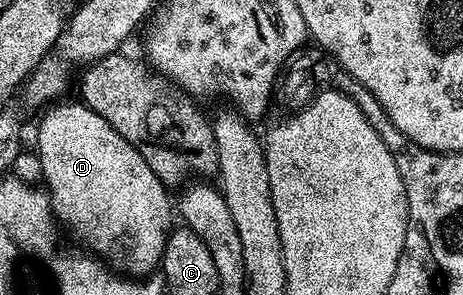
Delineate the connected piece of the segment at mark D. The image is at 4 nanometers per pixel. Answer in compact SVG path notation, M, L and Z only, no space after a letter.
M56 102L43 109L44 117L36 128L34 150L40 156L44 178L43 187L52 201L55 217L72 230L80 240L89 244L107 267L128 278L147 277L155 266L161 263L164 254L164 243L173 227L174 200L168 197L169 189L160 181L158 174L146 166L146 158L102 118L94 114L82 102L64 104Z

